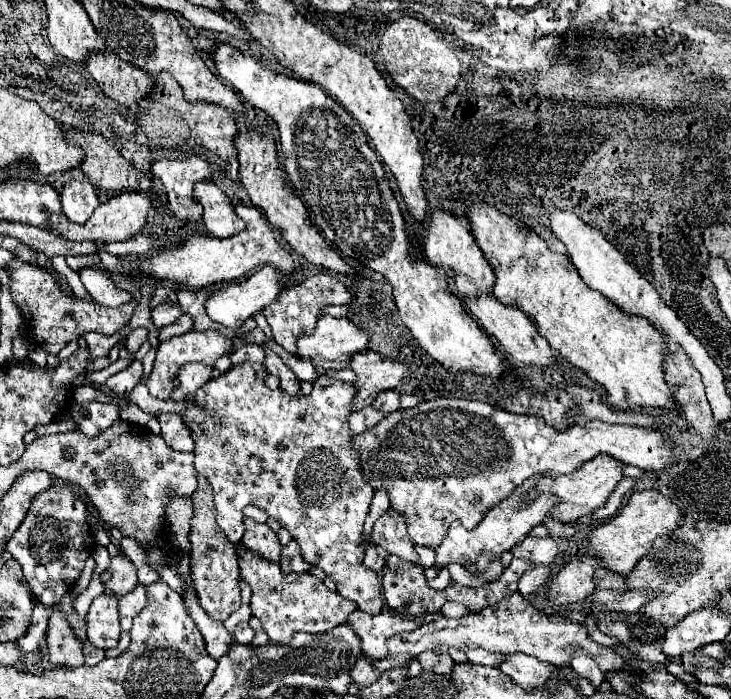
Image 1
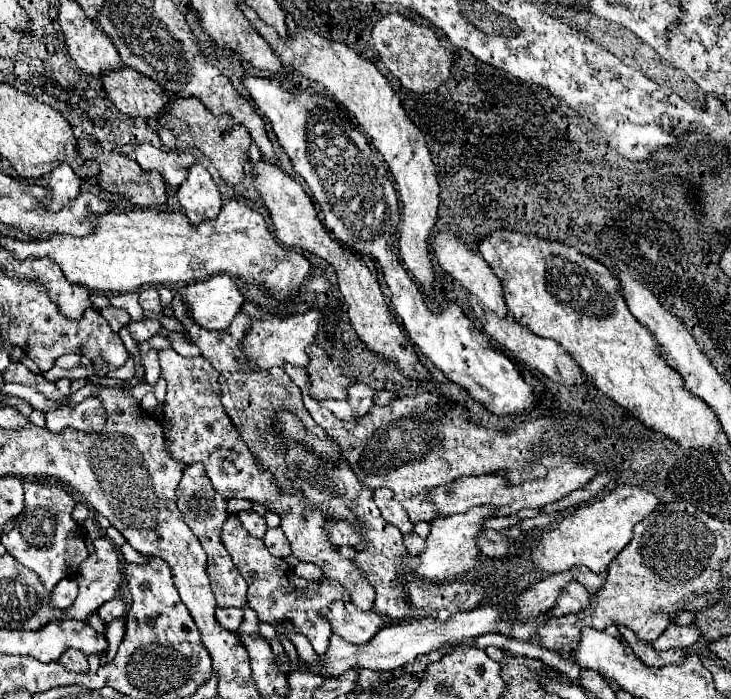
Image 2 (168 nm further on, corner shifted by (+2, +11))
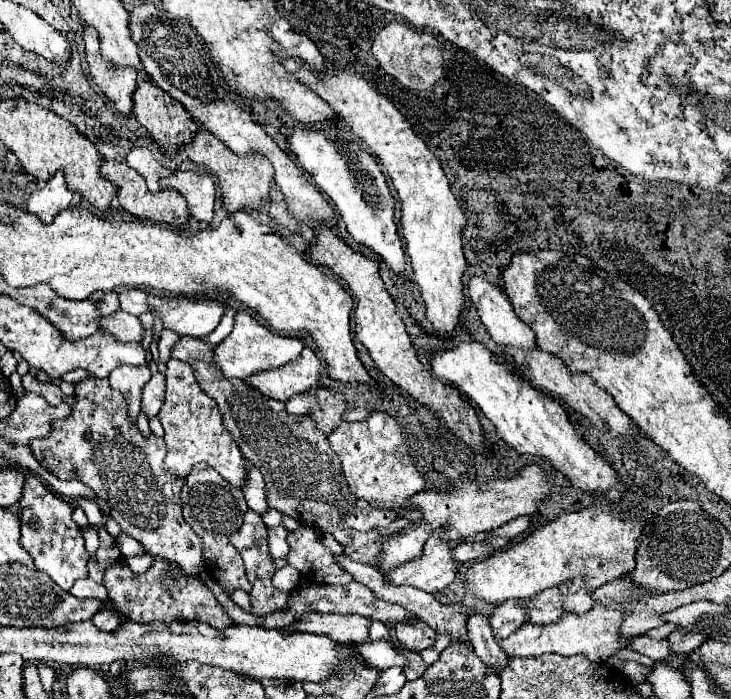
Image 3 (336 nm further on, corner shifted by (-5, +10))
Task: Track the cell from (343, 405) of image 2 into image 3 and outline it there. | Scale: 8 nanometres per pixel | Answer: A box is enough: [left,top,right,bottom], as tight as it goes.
[287,393,319,415]

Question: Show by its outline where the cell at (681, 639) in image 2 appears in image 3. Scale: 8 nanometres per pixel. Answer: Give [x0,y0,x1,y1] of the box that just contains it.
[629,635,673,661]

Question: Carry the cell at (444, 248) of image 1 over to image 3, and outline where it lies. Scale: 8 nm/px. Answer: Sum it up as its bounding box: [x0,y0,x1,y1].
[469,277,535,349]

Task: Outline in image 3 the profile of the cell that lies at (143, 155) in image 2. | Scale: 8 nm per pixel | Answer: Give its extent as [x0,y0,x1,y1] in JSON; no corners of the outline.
[127,147,165,191]

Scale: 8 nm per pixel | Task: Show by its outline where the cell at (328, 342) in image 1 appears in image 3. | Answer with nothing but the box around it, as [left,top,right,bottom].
[215,311,305,379]

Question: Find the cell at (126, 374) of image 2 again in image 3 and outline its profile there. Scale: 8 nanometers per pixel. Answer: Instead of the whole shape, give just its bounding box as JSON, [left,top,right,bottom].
[109,365,151,419]

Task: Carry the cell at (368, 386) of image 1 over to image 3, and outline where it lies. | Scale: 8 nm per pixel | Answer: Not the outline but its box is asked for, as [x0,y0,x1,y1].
[245,347,323,401]

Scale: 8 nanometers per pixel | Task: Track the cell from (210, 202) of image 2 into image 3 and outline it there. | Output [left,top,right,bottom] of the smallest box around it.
[161,171,215,223]

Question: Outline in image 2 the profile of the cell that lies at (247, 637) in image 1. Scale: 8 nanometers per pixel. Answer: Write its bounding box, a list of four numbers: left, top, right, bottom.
[216,608,242,632]

